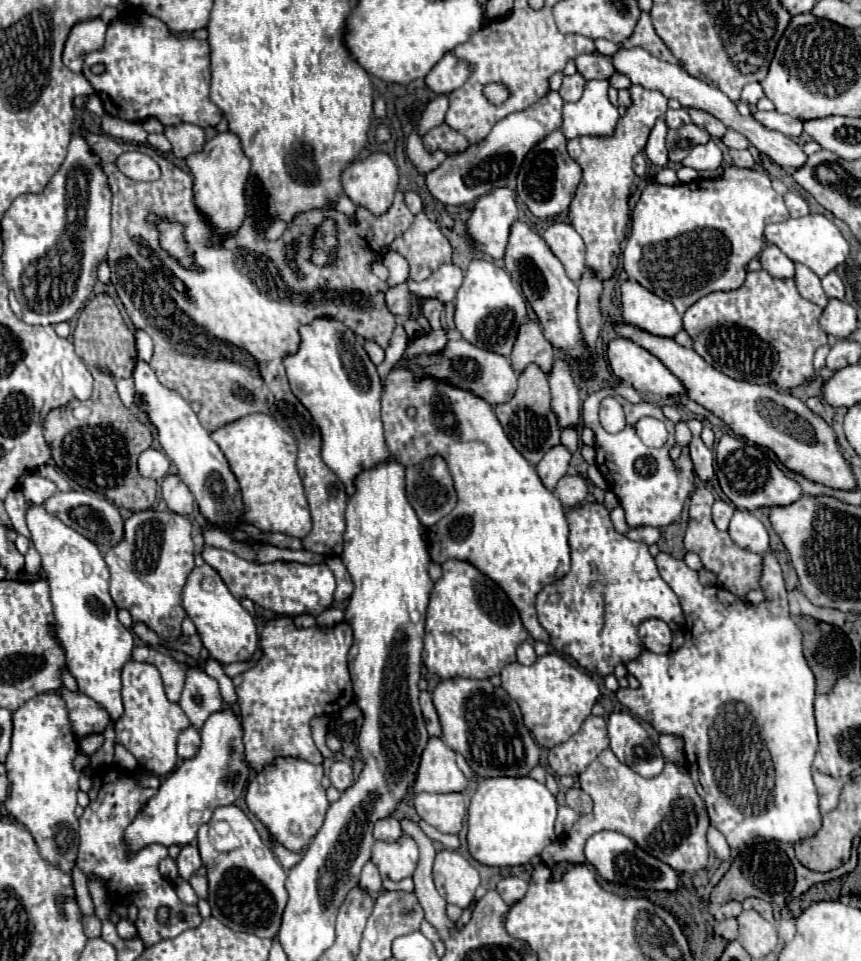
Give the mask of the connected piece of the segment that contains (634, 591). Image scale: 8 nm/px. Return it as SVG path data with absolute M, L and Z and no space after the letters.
M583 503L583 505L577 505L575 509L571 509L571 511L567 513L567 521L569 521L571 571L569 571L559 583L547 585L547 587L543 587L543 589L539 591L539 595L537 595L537 615L539 615L541 627L543 627L543 629L549 633L549 637L551 637L551 645L553 645L559 653L565 653L565 655L573 657L573 659L575 659L583 669L587 669L589 673L595 673L595 675L599 675L599 677L605 677L605 675L613 673L615 665L619 665L619 663L629 663L629 661L633 661L635 657L639 657L639 653L643 651L643 647L641 647L641 641L639 641L639 637L637 637L637 629L639 629L639 625L641 625L645 619L649 619L649 617L661 619L661 621L665 621L673 631L677 631L677 629L683 627L685 617L683 617L683 609L681 609L681 605L679 605L677 595L675 595L675 593L671 591L671 587L661 579L661 575L659 575L659 571L657 571L657 565L655 565L655 559L651 557L647 545L645 545L645 543L639 543L639 541L631 541L631 539L627 539L625 535L617 533L617 531L613 529L613 523L611 523L611 519L609 519L609 511L605 509L605 505L601 505L601 503Z

